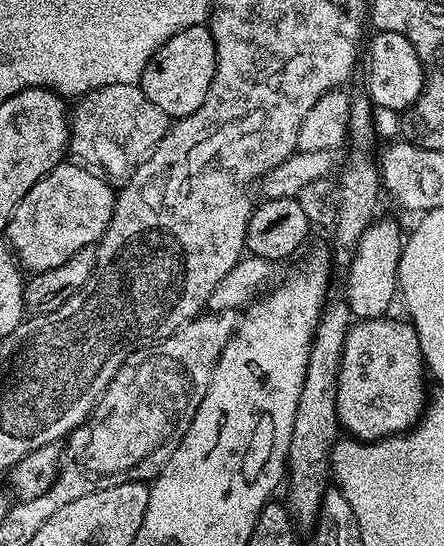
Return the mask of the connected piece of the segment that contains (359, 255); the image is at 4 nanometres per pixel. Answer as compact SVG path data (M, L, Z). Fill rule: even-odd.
M374 220L357 242L357 249L347 267L345 294L349 297L347 310L354 319L379 318L390 313L389 305L399 294L397 273L403 245L403 230L393 222Z

